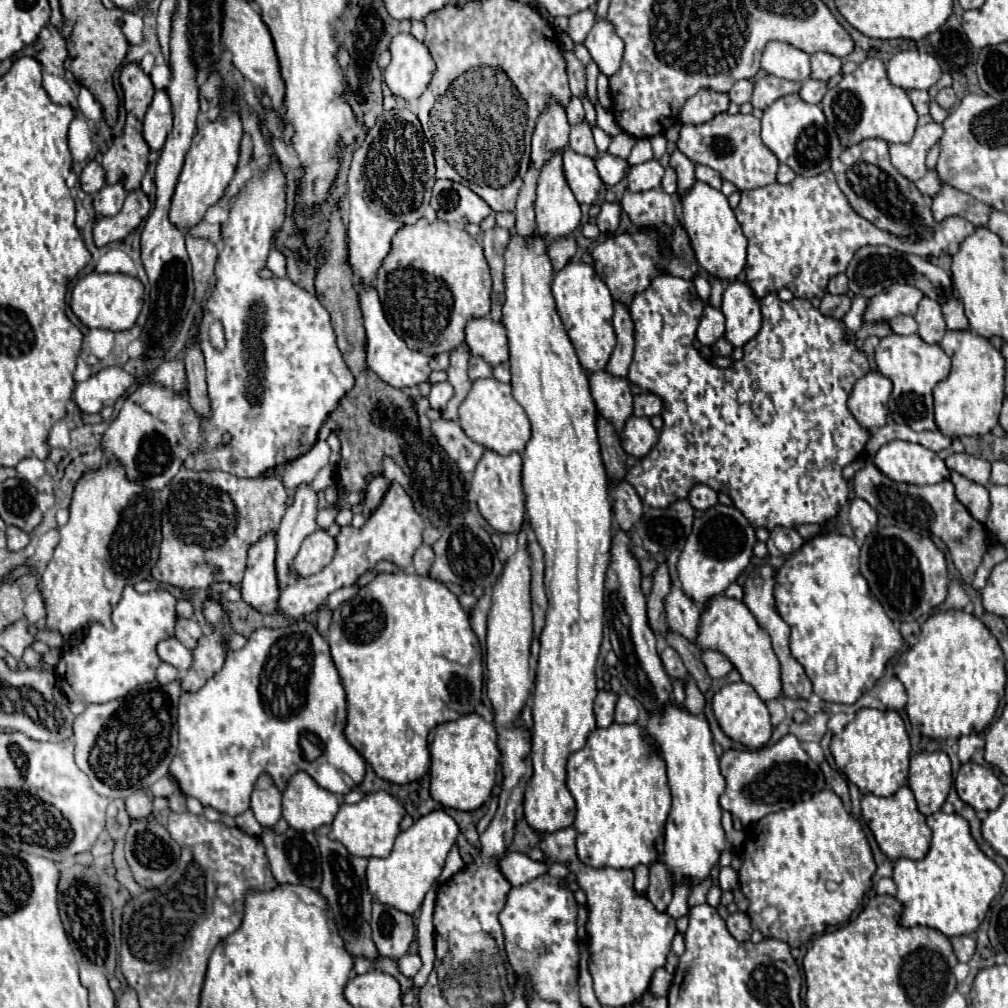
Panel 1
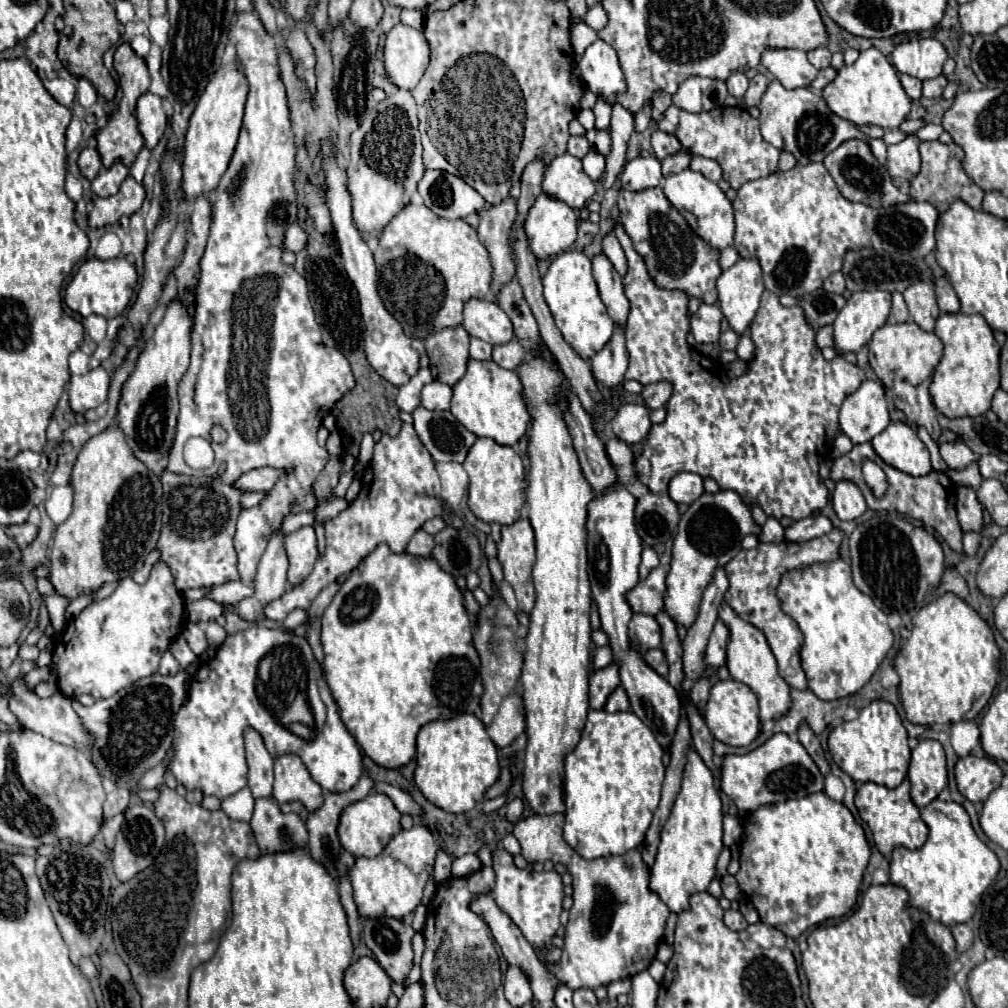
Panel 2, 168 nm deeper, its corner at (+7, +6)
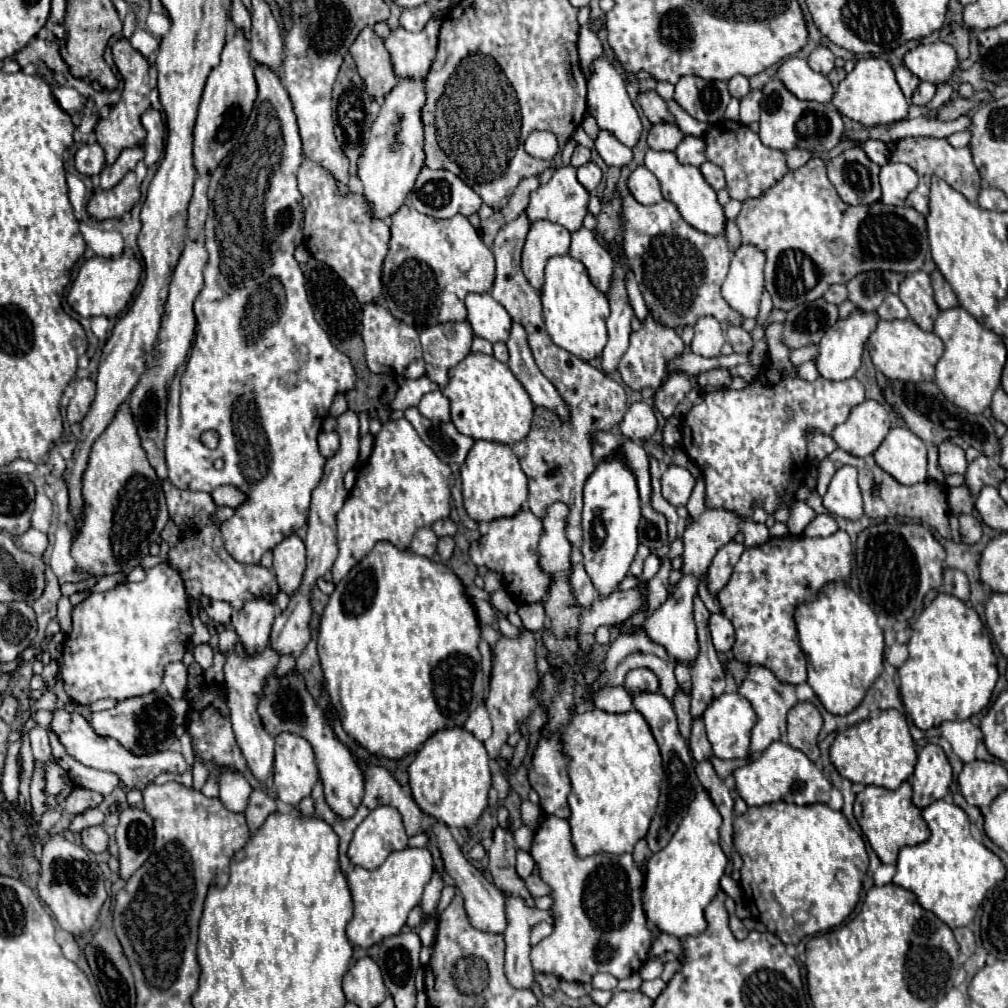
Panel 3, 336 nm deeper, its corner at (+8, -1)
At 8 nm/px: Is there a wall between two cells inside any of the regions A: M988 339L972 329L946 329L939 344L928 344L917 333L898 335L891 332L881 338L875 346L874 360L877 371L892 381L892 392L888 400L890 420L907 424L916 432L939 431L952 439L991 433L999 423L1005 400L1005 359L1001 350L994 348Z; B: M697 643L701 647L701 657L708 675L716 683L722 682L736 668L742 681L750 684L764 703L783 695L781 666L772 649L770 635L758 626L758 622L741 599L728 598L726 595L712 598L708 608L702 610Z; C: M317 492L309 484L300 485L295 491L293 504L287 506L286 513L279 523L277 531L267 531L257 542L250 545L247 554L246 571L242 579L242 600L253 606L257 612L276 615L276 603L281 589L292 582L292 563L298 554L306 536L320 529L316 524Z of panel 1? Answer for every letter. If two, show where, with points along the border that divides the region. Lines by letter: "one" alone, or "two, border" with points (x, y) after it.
A: two, border (939, 344), (950, 361), (950, 368), (946, 376), (932, 389), (934, 420), (939, 430)
B: two, border (701, 649), (709, 648), (721, 651), (733, 667)
C: two, border (275, 531), (276, 550), (274, 564), (277, 585), (280, 589)

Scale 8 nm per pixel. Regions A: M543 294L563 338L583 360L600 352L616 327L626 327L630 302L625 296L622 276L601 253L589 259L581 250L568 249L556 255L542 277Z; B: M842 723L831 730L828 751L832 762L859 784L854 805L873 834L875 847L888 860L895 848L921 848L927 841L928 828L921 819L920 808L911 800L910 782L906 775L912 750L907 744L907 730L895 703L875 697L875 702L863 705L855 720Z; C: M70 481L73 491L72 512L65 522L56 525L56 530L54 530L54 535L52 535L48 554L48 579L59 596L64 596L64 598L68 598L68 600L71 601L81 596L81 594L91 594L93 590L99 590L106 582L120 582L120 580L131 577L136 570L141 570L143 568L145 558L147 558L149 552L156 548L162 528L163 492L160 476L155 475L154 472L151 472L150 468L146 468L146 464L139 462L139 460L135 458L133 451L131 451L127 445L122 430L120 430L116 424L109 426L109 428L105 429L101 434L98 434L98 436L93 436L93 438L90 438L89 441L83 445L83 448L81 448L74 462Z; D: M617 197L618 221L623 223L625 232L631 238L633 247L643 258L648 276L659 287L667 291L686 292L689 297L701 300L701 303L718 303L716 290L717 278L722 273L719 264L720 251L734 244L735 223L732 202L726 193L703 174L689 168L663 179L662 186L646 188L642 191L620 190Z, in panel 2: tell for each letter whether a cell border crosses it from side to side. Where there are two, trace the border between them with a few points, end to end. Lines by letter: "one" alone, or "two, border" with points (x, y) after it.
A: two, border (591, 259), (592, 276), (595, 280), (599, 297), (605, 306), (606, 314), (615, 327)
B: two, border (905, 779), (894, 787), (886, 787), (873, 781), (864, 781), (859, 784)
C: one
D: two, border (662, 186), (661, 189), (667, 201), (686, 223), (711, 248), (719, 251)

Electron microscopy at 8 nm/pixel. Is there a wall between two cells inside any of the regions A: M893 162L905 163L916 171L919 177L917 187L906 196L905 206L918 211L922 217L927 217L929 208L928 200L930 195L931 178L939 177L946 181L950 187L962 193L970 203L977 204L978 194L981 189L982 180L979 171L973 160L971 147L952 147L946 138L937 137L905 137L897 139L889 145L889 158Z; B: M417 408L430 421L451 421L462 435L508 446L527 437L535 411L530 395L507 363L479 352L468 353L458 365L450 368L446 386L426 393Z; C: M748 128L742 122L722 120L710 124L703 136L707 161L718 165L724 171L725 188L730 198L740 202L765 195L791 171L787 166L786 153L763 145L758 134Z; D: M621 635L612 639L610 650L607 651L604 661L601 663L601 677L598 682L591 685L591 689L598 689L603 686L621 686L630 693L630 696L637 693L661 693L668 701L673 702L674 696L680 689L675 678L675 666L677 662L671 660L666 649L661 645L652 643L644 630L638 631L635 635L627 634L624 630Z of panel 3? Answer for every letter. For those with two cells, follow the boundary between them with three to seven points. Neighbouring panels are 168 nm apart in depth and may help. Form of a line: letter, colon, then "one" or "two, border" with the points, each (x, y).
A: one
B: two, border (441, 390), (449, 402), (451, 420)
C: one
D: two, border (622, 685), (622, 679), (632, 668), (642, 666), (647, 667), (656, 676), (659, 691)

